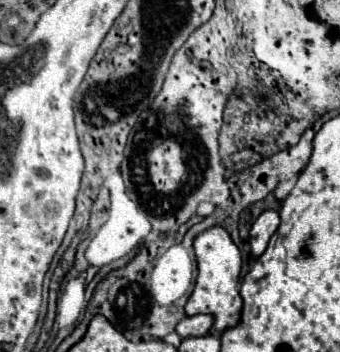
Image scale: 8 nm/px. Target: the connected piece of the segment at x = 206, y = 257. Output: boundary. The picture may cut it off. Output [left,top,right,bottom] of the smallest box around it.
[185,226,243,334]

